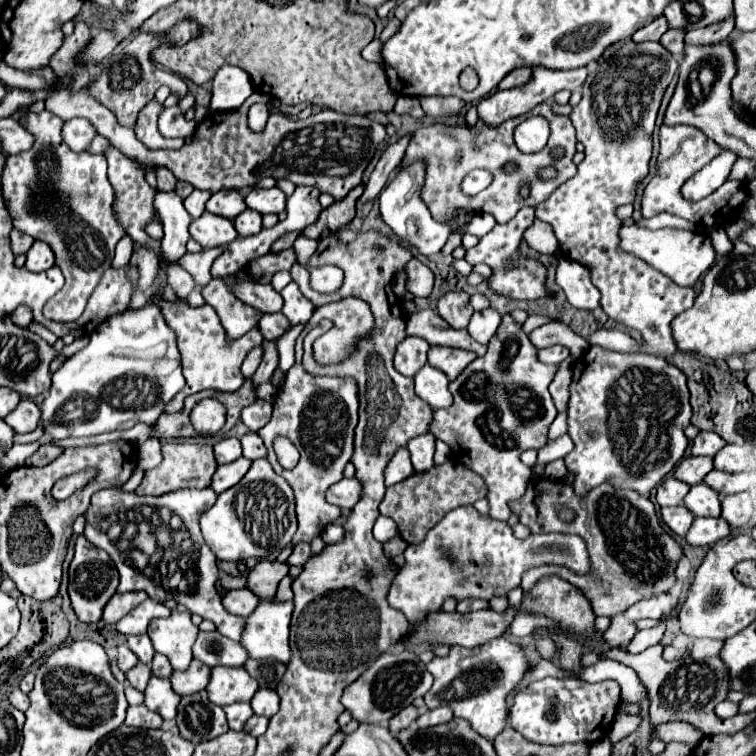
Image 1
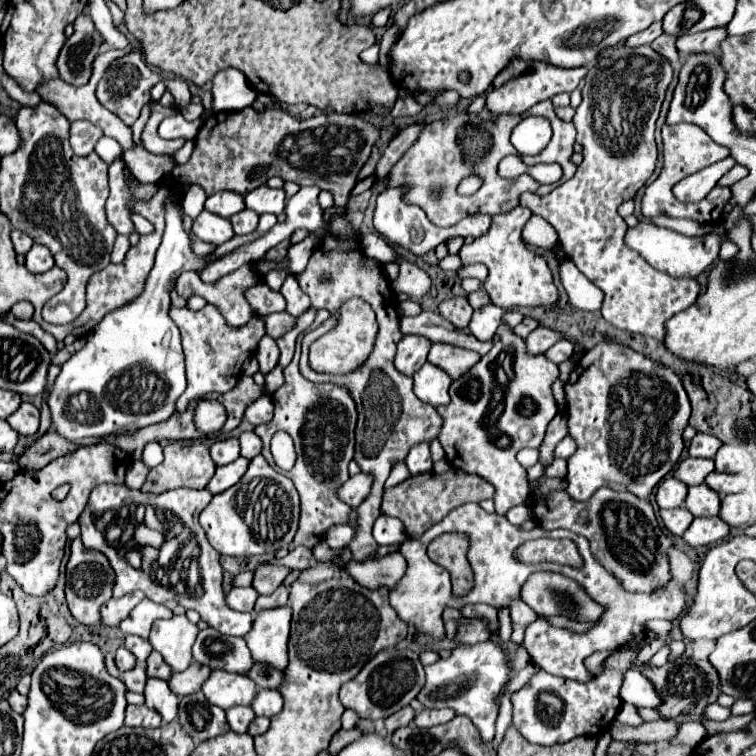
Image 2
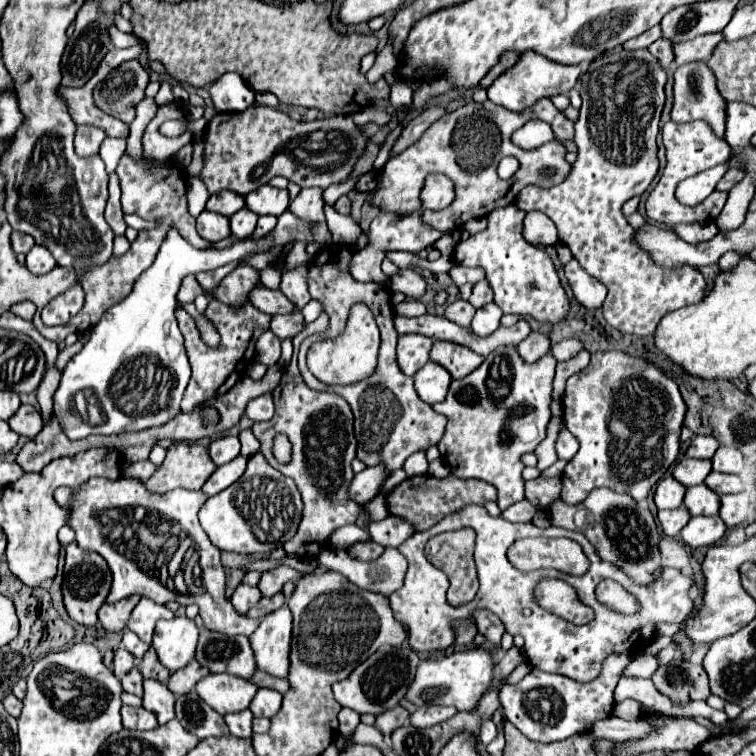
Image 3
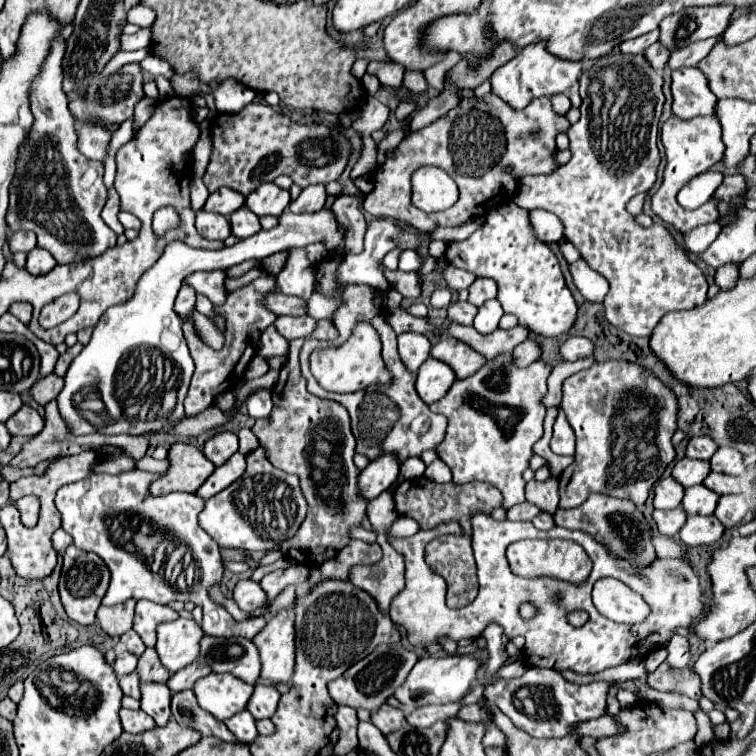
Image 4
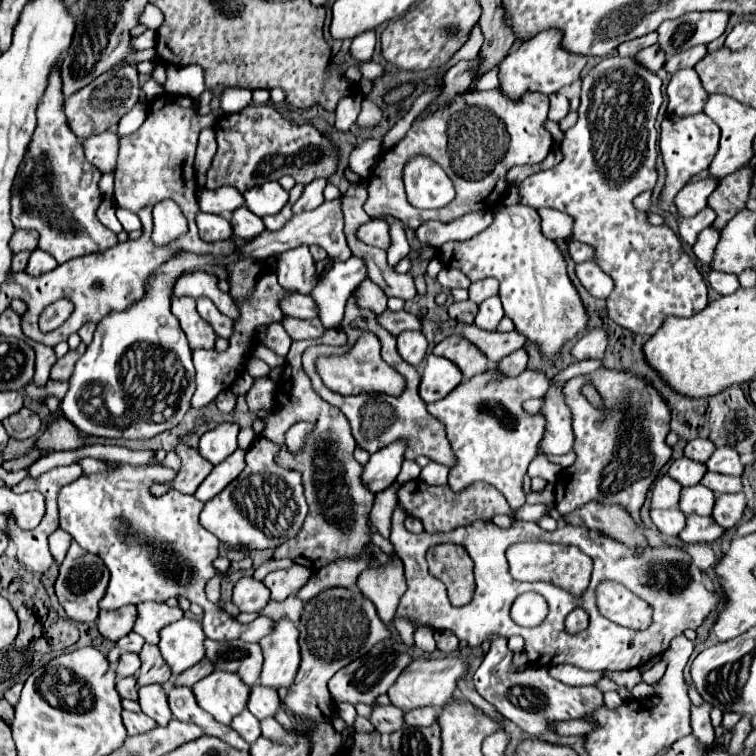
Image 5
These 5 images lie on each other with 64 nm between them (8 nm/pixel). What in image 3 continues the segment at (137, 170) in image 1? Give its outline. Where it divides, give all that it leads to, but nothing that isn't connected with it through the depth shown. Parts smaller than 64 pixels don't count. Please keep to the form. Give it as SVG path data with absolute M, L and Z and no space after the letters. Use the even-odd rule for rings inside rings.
M116 172L110 174L110 198L106 204L106 222L114 230L114 234L124 234L126 224L124 224L124 212L120 208L120 180Z

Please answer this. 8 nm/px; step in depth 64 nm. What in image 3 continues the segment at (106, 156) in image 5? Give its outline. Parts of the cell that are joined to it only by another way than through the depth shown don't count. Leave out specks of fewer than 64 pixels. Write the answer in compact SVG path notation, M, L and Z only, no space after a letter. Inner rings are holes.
M80 124L76 128L76 136L74 136L74 150L78 156L94 156L94 154L98 154L98 148L104 138L106 138L104 130L100 130L96 126Z

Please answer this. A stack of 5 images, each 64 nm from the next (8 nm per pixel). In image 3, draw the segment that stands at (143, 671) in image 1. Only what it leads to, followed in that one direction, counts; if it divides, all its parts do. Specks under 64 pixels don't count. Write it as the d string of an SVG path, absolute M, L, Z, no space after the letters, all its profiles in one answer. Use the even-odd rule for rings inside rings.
M134 666L124 678L122 678L122 686L124 686L124 690L126 692L132 692L132 694L136 694L136 696L142 696L142 674L140 674L140 670Z

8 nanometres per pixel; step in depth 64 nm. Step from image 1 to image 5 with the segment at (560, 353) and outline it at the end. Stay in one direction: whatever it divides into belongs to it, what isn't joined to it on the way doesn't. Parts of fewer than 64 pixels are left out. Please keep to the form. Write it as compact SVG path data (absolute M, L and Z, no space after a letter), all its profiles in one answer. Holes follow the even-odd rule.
M596 328L592 332L588 332L586 336L582 336L570 350L570 354L576 358L576 360L588 360L588 358L600 358L604 356L604 350L606 350L606 344L608 344L608 336L602 328Z

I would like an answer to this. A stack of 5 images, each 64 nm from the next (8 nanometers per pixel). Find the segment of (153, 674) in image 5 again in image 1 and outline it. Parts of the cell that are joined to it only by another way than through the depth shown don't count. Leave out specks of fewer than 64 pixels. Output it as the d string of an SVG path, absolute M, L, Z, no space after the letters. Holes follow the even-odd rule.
M154 654L152 662L150 662L150 670L154 676L160 676L160 678L170 678L170 674L172 674L172 666L170 666L168 658L164 658L164 654Z

